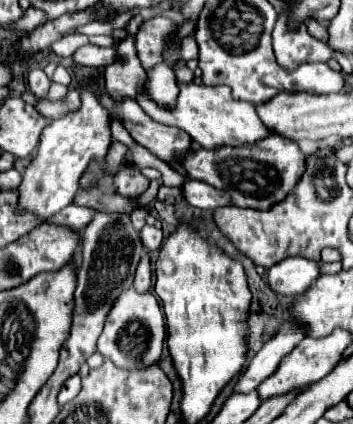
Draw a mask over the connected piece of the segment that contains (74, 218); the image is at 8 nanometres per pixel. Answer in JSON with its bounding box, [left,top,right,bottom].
[52,206,94,230]

